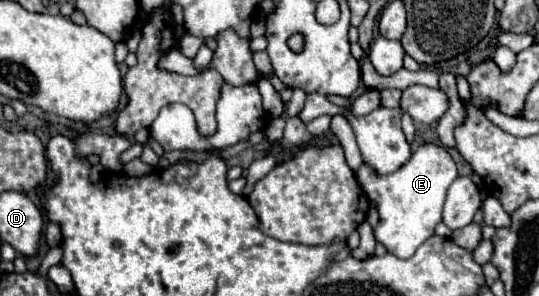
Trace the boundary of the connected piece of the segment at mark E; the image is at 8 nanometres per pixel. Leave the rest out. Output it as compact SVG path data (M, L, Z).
M438 144L420 146L412 154L412 158L400 170L396 170L394 174L384 174L382 176L372 166L362 162L362 166L356 172L356 178L358 178L360 186L362 186L362 190L366 192L366 196L378 206L378 212L380 212L380 220L378 220L378 224L374 228L376 242L384 244L386 250L390 254L398 256L398 258L410 258L418 250L418 246L434 234L436 224L442 220L442 206L444 206L444 200L446 200L446 192L448 192L450 184L456 180L456 176L458 176L456 162L448 154L448 150L438 146Z

